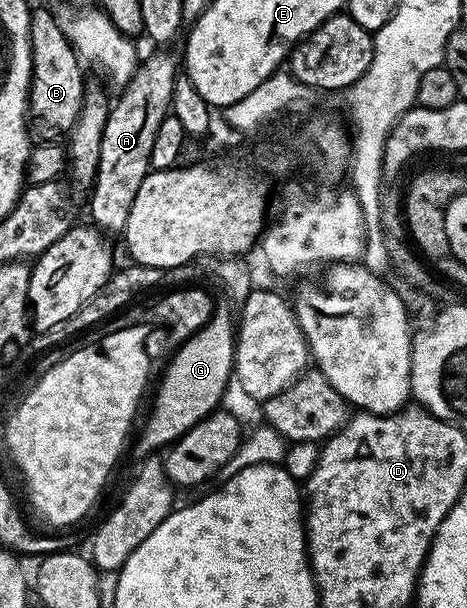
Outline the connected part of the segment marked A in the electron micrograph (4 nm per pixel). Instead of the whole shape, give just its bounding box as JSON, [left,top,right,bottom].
[88,50,179,234]

